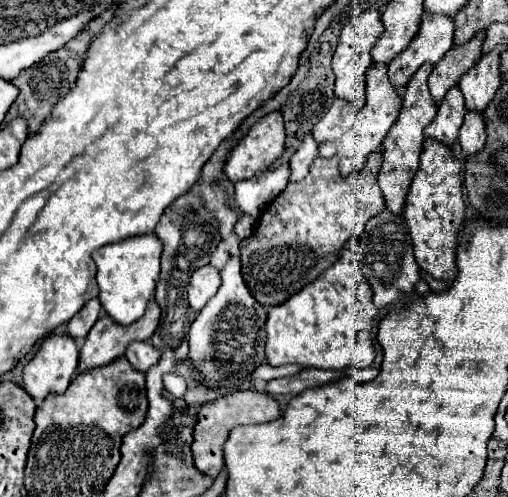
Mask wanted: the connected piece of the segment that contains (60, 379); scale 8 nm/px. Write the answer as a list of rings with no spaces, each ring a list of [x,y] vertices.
[[[50,334],[38,354],[24,366],[24,390],[40,404],[48,394],[64,394],[78,368],[78,346],[70,336]]]

